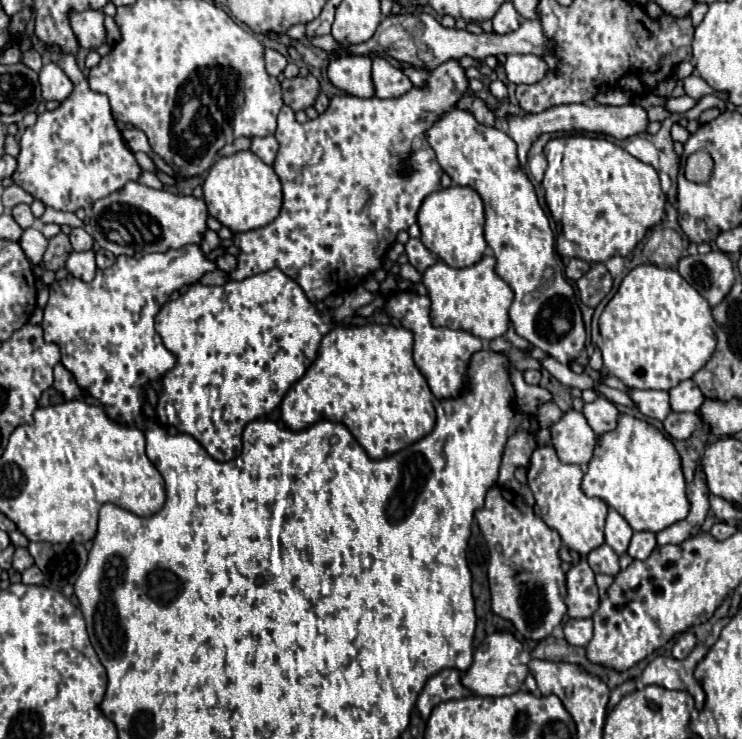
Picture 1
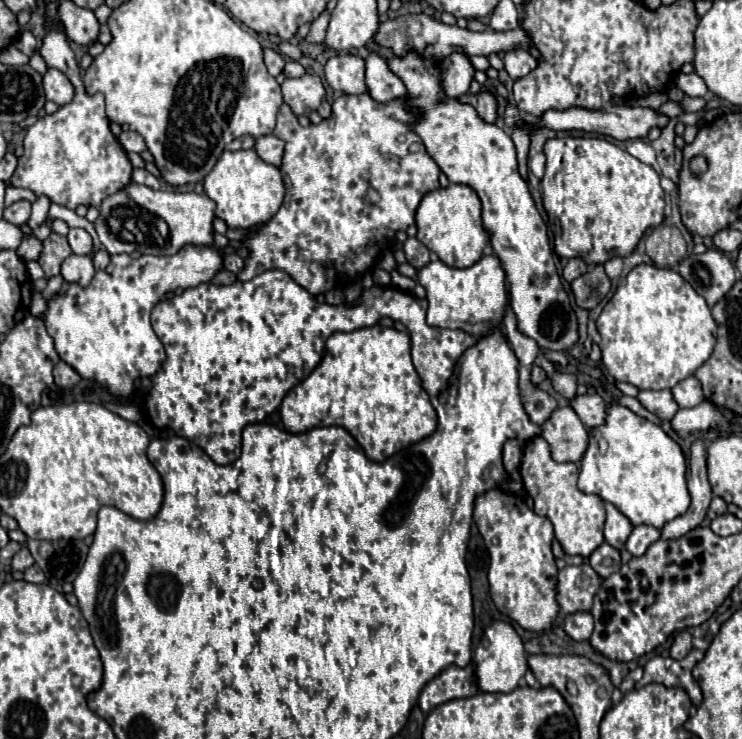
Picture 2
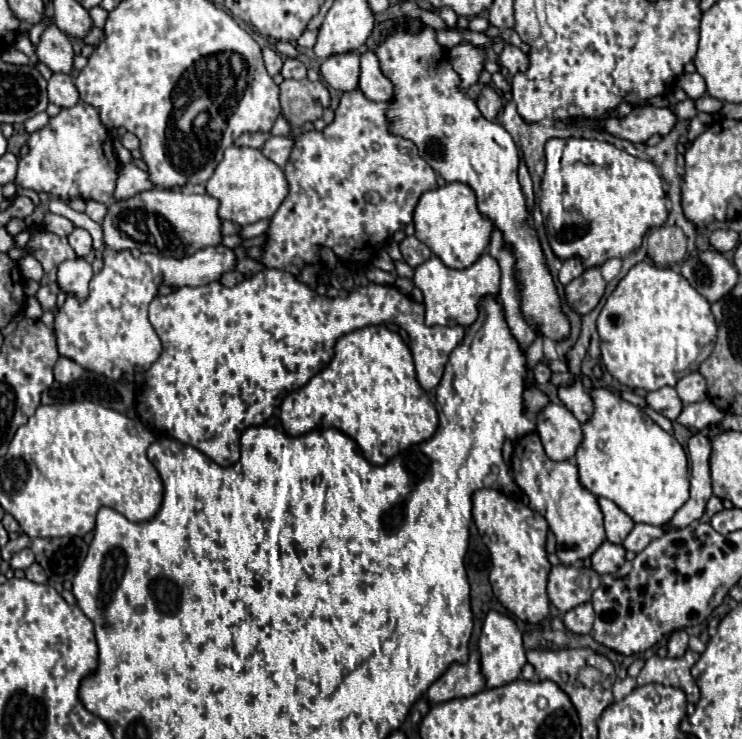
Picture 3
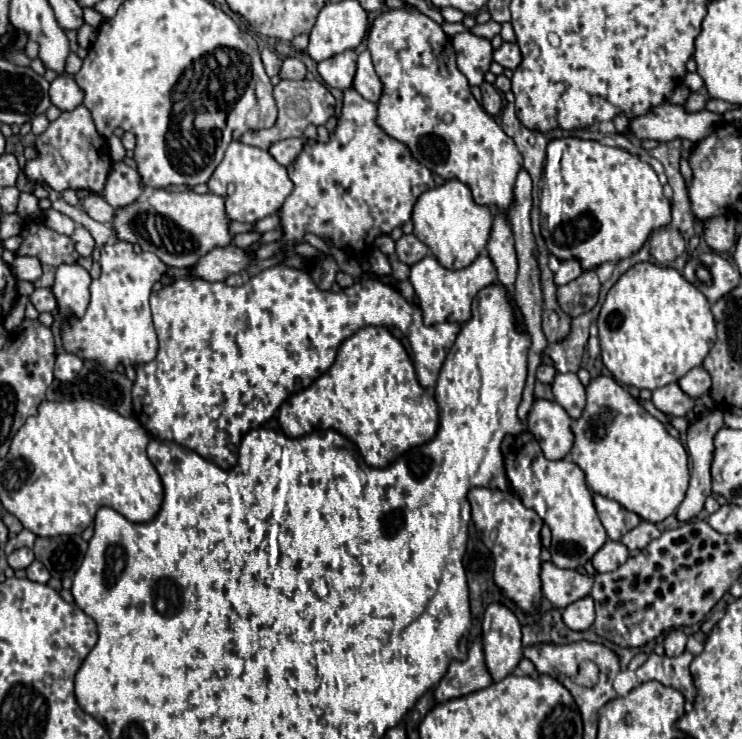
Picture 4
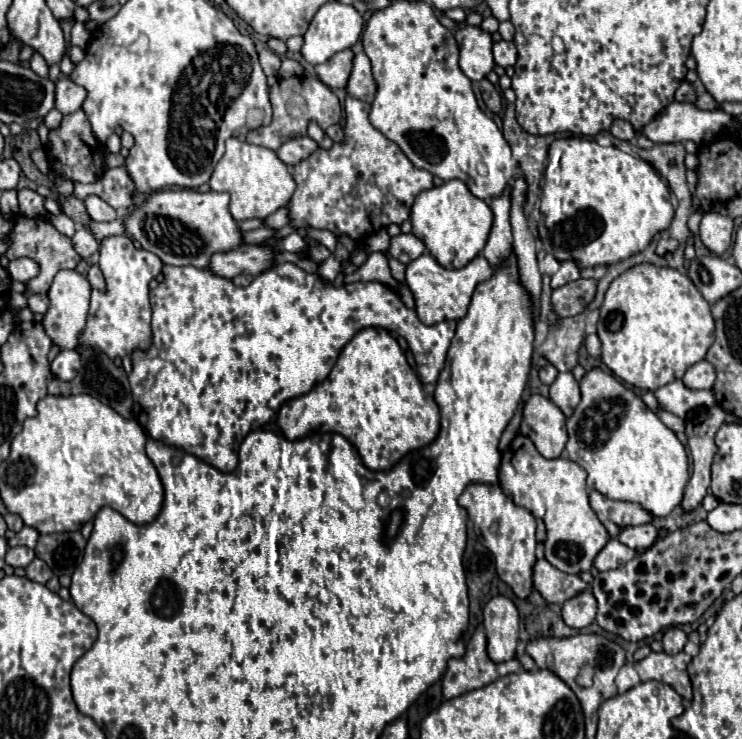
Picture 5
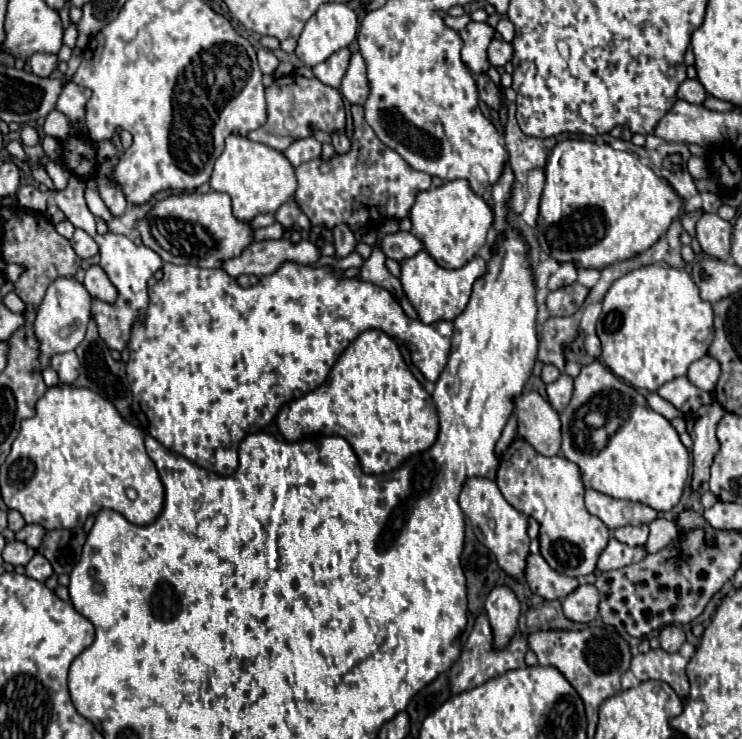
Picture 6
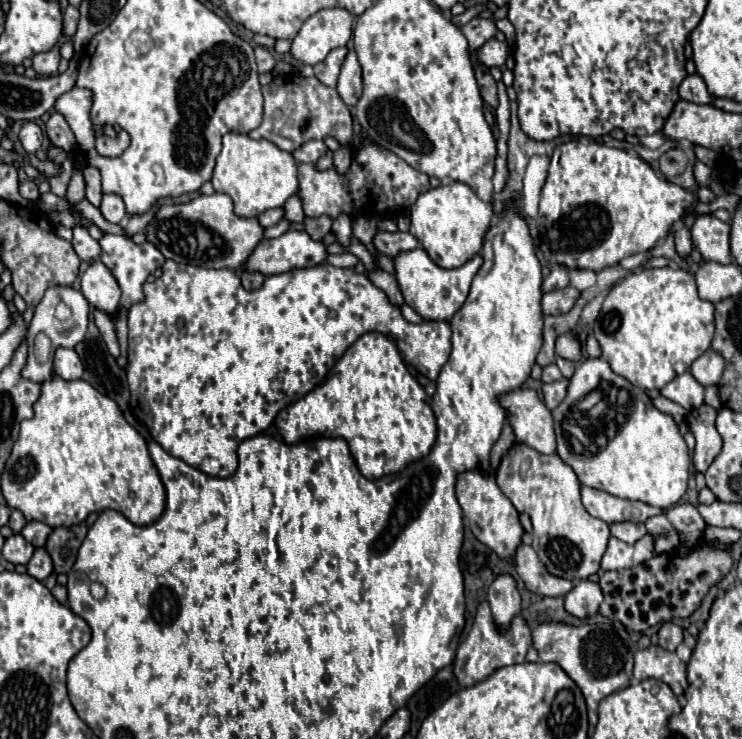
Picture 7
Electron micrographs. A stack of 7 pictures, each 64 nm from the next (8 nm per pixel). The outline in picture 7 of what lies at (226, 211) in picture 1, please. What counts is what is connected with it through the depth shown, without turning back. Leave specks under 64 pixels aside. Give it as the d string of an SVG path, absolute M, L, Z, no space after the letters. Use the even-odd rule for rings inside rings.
M224 134L222 152L218 156L212 184L216 192L228 194L234 202L234 212L244 218L256 218L298 192L298 164L290 152L276 148L268 140L254 140L246 134Z

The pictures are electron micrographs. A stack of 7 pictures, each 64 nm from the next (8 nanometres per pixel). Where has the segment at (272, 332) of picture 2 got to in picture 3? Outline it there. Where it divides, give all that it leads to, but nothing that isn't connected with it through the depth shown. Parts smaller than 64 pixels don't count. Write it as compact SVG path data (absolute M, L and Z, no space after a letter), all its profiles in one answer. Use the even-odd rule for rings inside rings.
M266 268L234 288L212 282L196 288L182 286L166 296L156 296L150 304L150 322L164 348L160 358L144 372L144 384L136 398L136 414L152 432L166 432L182 444L192 444L220 466L238 462L244 428L264 424L288 392L302 388L316 372L328 366L340 336L370 324L398 324L410 338L416 378L426 392L438 386L450 352L464 338L462 326L426 326L422 304L404 296L394 286L370 282L348 292L346 298L328 298L316 294L294 274L278 268Z

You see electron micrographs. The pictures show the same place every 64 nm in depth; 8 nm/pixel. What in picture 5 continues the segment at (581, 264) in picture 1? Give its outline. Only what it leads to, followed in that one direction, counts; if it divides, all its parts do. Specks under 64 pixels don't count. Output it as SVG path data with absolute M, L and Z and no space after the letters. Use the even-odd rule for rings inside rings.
M566 260L566 262L560 264L560 270L552 276L550 286L552 286L552 290L554 290L554 288L560 288L560 286L564 286L564 284L568 284L568 282L578 280L578 278L580 278L580 268L576 266L574 260Z

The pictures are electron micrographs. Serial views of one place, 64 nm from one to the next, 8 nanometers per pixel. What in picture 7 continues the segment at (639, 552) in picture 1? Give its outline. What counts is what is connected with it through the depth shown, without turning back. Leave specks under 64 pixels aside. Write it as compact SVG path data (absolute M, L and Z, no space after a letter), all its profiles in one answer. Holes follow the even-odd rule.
M616 522L610 526L610 532L612 532L612 536L616 536L618 540L622 540L626 544L634 544L636 540L640 540L646 534L646 526L642 522L640 524Z

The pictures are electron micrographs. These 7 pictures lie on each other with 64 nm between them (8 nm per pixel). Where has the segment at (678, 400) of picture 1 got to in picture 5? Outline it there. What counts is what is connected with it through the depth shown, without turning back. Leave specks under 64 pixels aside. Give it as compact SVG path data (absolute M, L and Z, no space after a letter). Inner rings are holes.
M700 360L694 366L688 368L688 372L684 374L684 384L688 388L694 390L710 390L714 380L716 380L716 370L712 368L712 364L708 364L708 360Z

